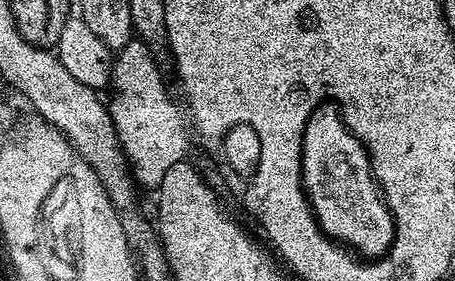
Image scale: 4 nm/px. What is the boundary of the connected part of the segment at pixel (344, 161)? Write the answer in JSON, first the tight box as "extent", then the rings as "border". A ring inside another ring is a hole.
{"extent":[303,103,395,259],"border":[[[321,103],[303,129],[303,186],[317,225],[333,241],[362,256],[376,259],[386,254],[395,239],[395,221],[372,173],[367,149],[348,129],[340,104]]]}

